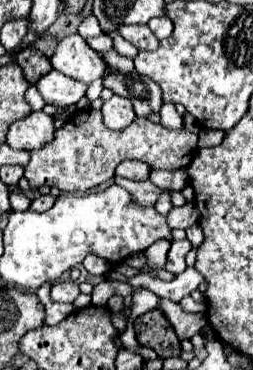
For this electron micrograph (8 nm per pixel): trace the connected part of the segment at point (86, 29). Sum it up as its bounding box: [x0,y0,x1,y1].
[79,16,101,38]

